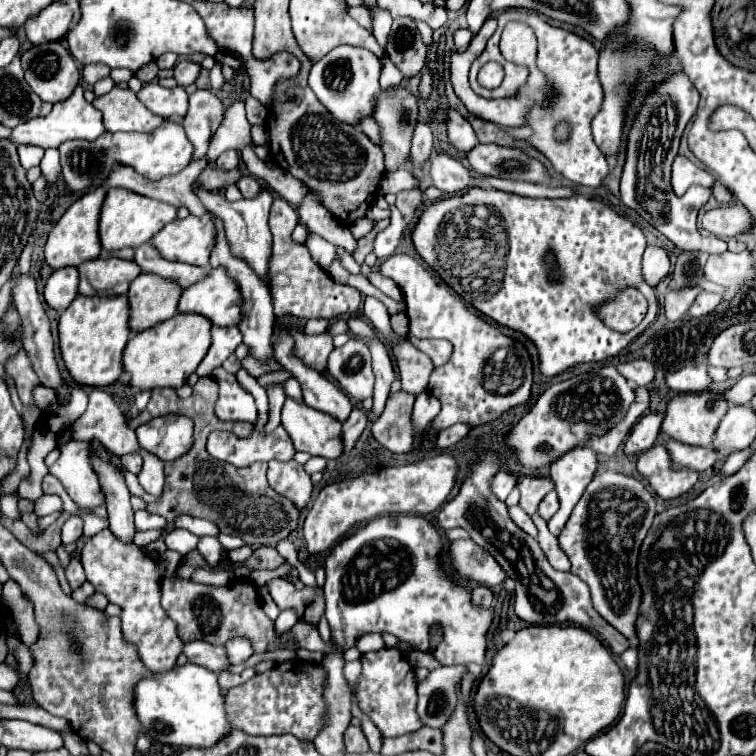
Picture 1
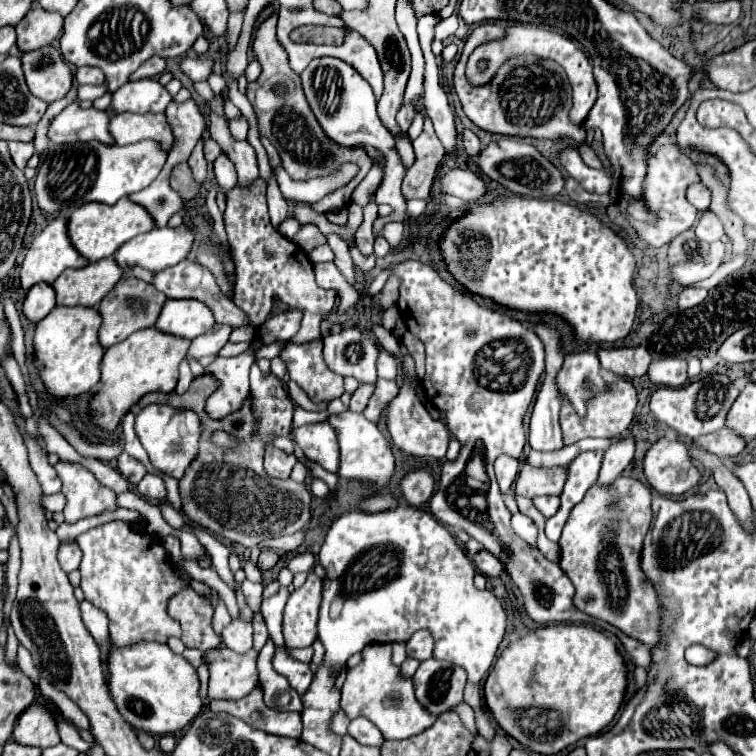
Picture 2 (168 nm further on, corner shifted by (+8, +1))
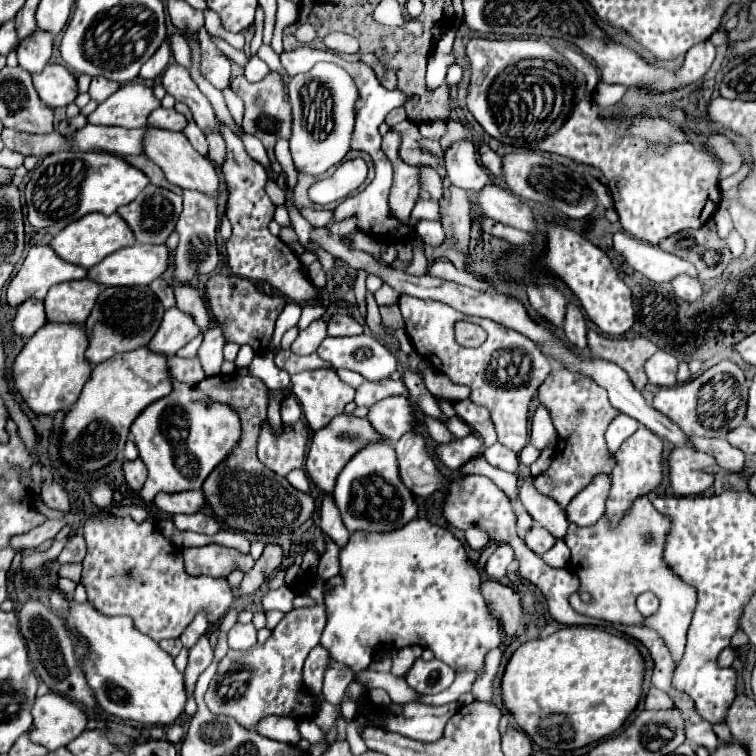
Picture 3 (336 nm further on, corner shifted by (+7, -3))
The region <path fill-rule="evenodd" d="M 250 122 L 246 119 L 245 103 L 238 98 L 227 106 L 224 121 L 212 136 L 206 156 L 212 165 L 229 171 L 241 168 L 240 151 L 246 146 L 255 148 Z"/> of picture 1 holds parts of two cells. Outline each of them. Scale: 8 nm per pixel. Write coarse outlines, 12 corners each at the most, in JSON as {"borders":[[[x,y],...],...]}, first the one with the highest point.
{"borders":[[[245,103],[227,106],[206,156],[212,165],[222,152],[255,148]],[[226,150],[213,165],[224,171],[241,168],[240,152]]]}

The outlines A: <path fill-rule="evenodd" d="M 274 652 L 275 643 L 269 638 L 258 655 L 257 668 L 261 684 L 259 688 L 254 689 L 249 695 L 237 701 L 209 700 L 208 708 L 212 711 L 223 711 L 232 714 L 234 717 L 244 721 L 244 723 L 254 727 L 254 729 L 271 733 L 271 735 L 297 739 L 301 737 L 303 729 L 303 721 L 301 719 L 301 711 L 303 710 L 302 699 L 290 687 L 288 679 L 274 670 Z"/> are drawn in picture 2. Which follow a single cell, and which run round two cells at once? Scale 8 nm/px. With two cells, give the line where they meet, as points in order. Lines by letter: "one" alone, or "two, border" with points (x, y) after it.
A: two, border (260, 687), (262, 690), (262, 700), (270, 708), (294, 711), (300, 714)

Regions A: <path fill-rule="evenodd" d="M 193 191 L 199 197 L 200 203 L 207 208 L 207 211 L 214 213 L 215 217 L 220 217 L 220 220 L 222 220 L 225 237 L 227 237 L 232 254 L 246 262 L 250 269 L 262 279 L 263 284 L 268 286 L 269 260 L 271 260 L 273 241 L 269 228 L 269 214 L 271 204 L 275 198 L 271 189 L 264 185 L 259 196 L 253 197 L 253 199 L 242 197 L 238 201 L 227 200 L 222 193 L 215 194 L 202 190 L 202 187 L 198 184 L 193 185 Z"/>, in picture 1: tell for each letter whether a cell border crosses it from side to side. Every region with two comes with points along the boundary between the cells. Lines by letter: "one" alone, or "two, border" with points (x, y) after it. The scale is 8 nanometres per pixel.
A: one

